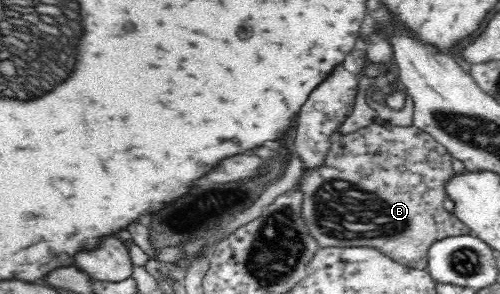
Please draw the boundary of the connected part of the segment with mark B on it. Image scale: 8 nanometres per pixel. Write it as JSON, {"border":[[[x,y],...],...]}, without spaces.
{"border":[[[389,122],[385,125],[372,124],[366,128],[361,128],[352,133],[341,135],[335,138],[331,143],[329,154],[325,158],[325,162],[302,176],[300,182],[300,191],[303,195],[302,202],[302,217],[305,220],[305,227],[311,237],[313,237],[322,248],[327,247],[350,247],[351,245],[359,245],[366,247],[373,247],[379,249],[383,254],[391,257],[391,259],[402,263],[405,266],[423,270],[428,262],[428,250],[431,244],[438,240],[443,240],[448,236],[463,236],[471,234],[469,229],[461,220],[459,220],[454,213],[450,213],[443,207],[443,202],[447,198],[446,182],[455,174],[453,167],[451,167],[452,156],[448,150],[439,144],[429,133],[409,126],[403,128],[401,126],[392,126]]]}

